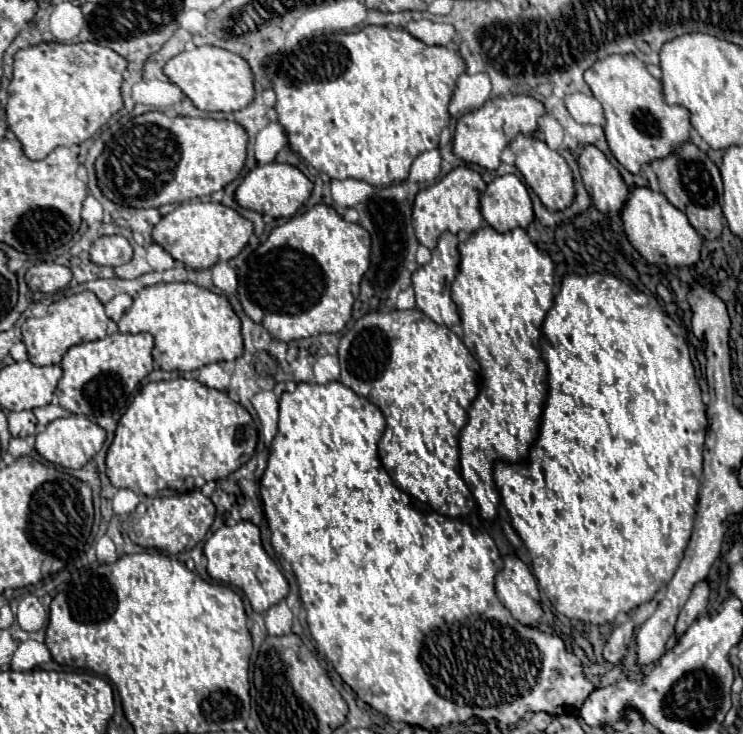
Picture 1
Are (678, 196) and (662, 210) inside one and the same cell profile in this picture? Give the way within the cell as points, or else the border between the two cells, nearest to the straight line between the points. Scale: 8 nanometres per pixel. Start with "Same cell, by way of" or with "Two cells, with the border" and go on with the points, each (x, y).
Two cells, with the border (658, 189), (675, 208), (678, 208), (685, 214), (689, 219), (689, 224), (702, 236), (704, 242)

